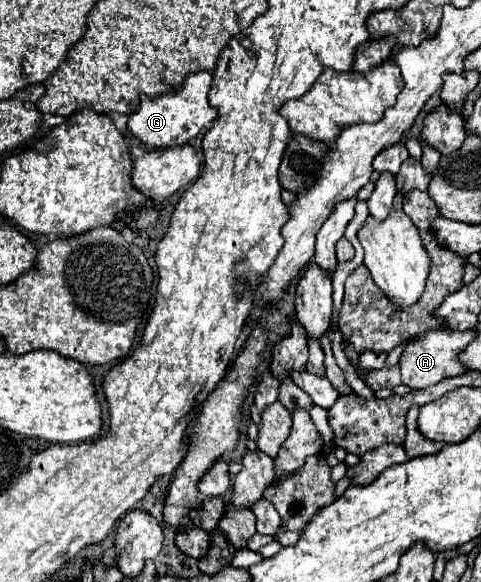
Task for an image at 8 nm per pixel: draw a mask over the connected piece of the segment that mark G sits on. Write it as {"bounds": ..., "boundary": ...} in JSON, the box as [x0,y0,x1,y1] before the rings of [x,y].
{"bounds":[127,72,217,148],"boundary":[[[197,72],[189,74],[185,78],[185,84],[171,94],[159,96],[159,98],[141,98],[139,110],[133,112],[127,120],[129,130],[147,146],[147,148],[169,148],[169,146],[183,146],[191,138],[195,138],[203,128],[209,128],[209,124],[217,118],[217,110],[209,106],[209,86],[211,86],[211,74],[209,72]]]}

